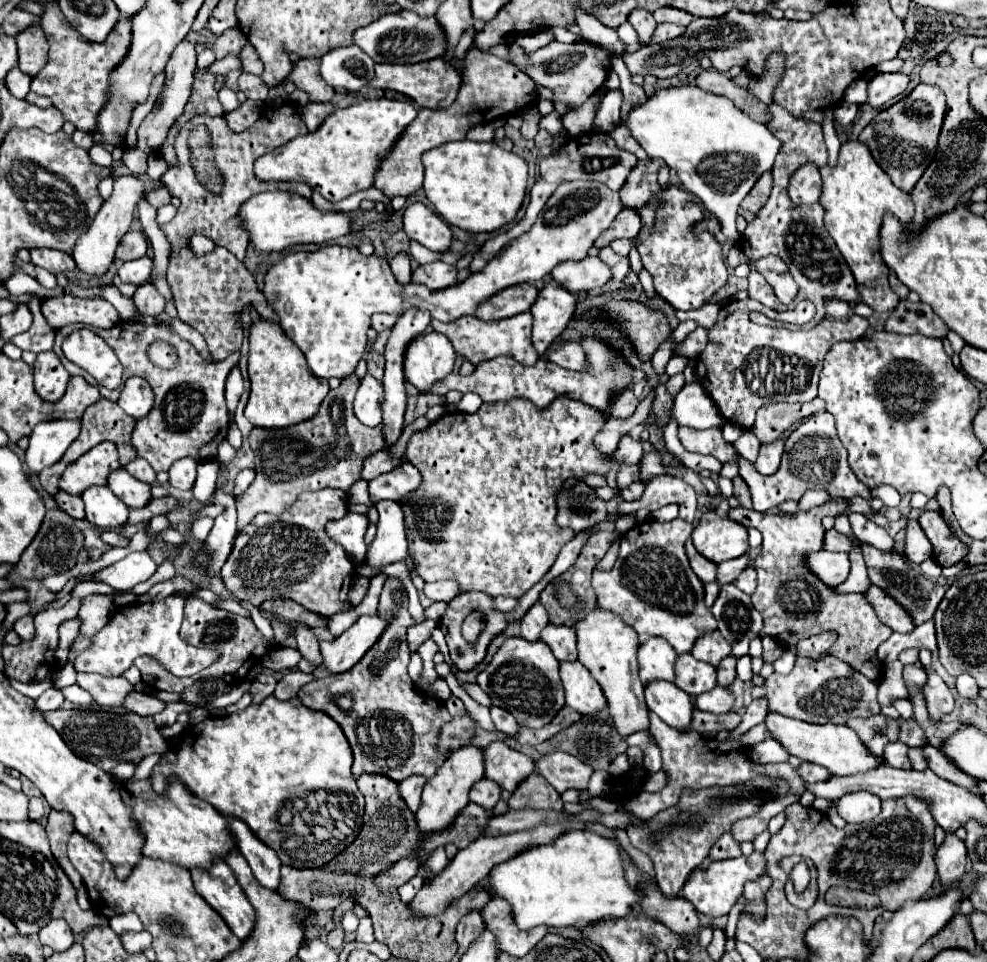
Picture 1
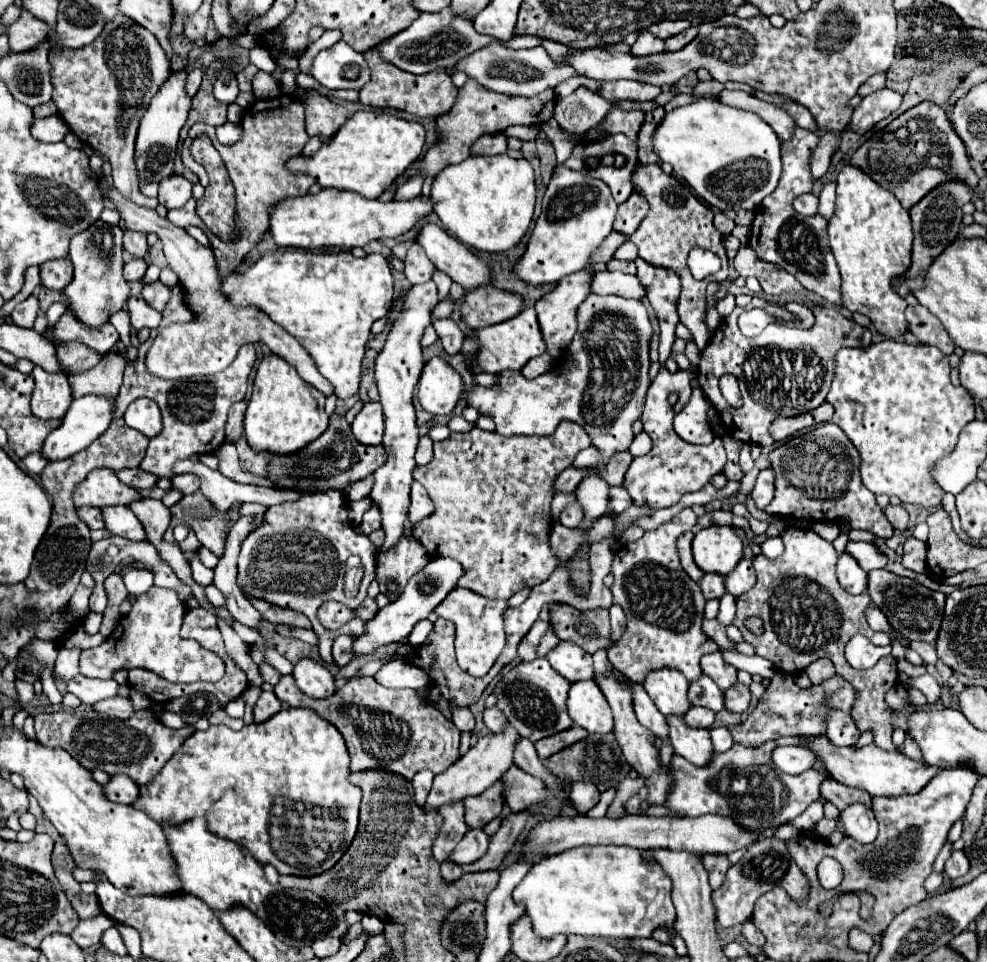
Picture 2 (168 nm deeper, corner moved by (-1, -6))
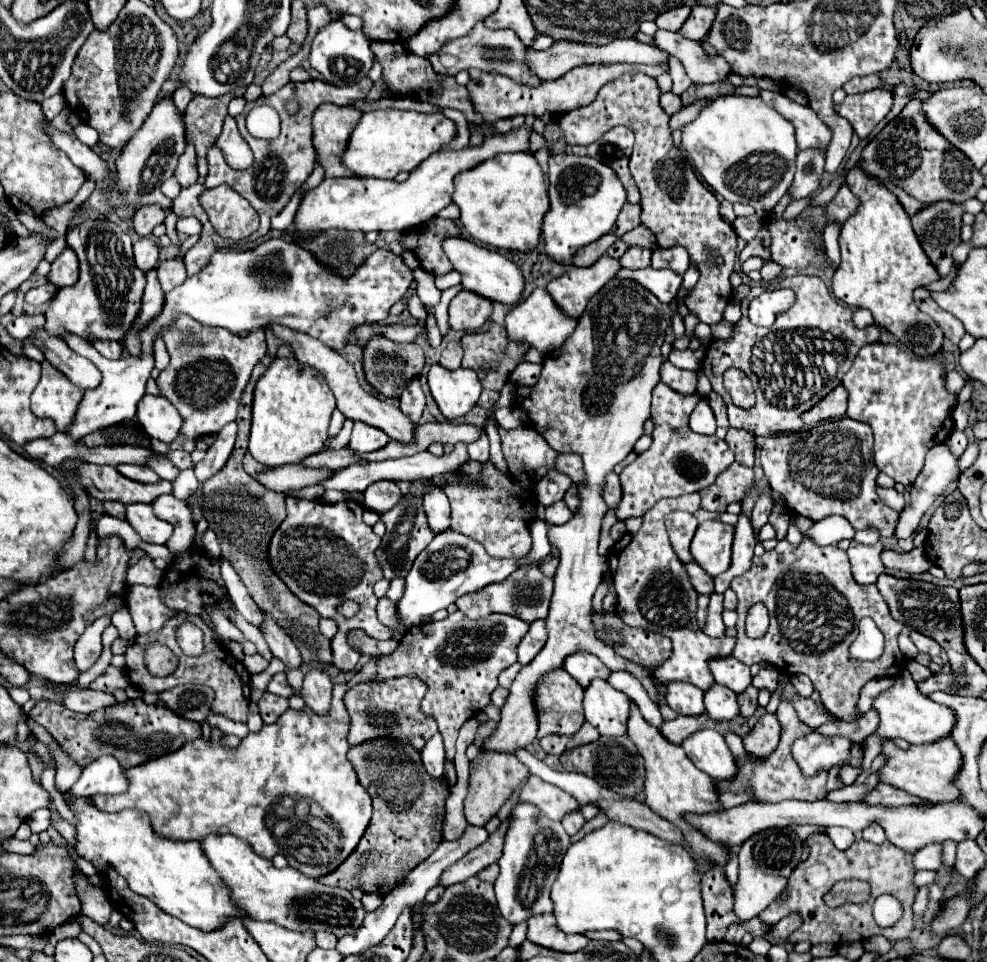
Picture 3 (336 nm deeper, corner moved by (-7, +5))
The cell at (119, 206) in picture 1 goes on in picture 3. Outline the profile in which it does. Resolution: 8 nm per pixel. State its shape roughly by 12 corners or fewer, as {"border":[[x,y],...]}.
{"border":[[118,224],[66,234],[80,280],[50,300],[46,332],[122,342],[146,274]]}

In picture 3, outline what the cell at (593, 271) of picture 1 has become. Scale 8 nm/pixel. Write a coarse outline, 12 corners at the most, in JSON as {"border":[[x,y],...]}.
{"border":[[668,268],[626,270],[618,278],[636,280],[664,304],[678,296],[682,276]]}

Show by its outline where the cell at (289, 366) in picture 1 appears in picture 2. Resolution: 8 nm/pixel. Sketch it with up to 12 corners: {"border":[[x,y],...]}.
{"border":[[274,353],[256,369],[244,433],[256,451],[306,447],[324,399]]}

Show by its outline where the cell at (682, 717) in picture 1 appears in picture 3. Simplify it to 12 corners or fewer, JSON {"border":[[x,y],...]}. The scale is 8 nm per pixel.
{"border":[[698,730],[682,748],[716,782],[738,772],[724,736]]}

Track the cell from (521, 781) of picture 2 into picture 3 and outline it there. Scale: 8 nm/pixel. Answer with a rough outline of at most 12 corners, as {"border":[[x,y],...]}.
{"border":[[540,780],[522,786],[520,802],[550,820],[580,810],[574,796]]}

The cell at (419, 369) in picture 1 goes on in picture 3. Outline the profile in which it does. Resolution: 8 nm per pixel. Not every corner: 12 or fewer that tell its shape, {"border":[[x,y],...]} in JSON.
{"border":[[428,372],[430,392],[446,420],[468,414],[482,394],[476,372]]}

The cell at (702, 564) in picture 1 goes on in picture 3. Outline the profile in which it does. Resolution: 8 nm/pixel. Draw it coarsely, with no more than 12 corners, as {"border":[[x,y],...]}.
{"border":[[670,512],[666,528],[682,562],[690,562],[696,518],[690,512]]}

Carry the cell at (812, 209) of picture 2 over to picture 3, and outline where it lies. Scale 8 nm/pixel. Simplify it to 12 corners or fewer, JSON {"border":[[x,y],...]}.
{"border":[[810,198],[790,202],[784,218],[796,218],[810,202]]}

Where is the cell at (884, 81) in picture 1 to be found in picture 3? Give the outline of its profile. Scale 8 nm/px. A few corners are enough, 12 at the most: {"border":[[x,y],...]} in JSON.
{"border":[[874,88],[834,104],[862,140],[890,112],[890,90]]}

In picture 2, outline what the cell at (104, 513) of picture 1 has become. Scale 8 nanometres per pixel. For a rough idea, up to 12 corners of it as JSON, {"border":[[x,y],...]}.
{"border":[[102,507],[104,529],[134,541],[146,539],[128,507]]}

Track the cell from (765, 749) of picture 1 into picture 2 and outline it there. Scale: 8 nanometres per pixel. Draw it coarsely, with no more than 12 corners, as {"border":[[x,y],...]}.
{"border":[[798,745],[776,747],[772,759],[790,775],[810,769],[816,757]]}

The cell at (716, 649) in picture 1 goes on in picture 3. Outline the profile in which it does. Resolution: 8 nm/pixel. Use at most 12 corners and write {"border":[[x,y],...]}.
{"border":[[734,656],[712,660],[716,684],[742,694],[750,668]]}

